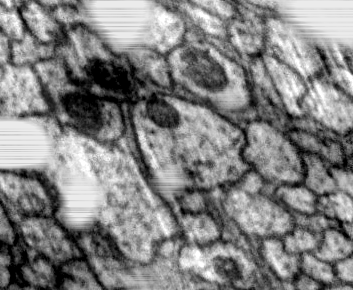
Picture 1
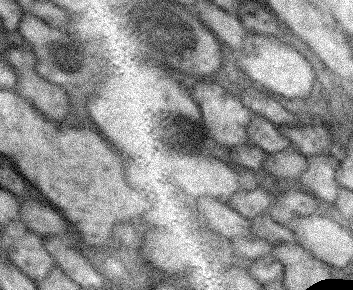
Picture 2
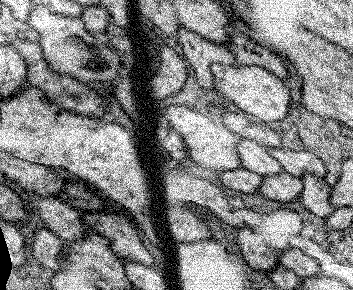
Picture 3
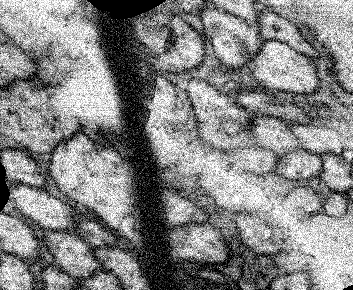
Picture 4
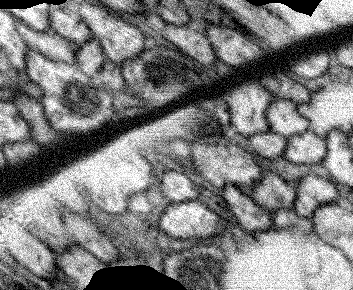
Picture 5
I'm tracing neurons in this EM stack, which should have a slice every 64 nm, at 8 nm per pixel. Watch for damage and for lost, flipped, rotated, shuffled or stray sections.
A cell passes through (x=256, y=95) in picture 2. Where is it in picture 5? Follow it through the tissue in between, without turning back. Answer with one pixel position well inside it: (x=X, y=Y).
(x=281, y=85)

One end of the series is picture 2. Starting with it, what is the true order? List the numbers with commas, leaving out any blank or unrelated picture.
2, 5, 3, 4, 1

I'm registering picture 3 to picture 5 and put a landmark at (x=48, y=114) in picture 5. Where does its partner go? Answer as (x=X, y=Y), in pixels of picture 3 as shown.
(x=41, y=52)

